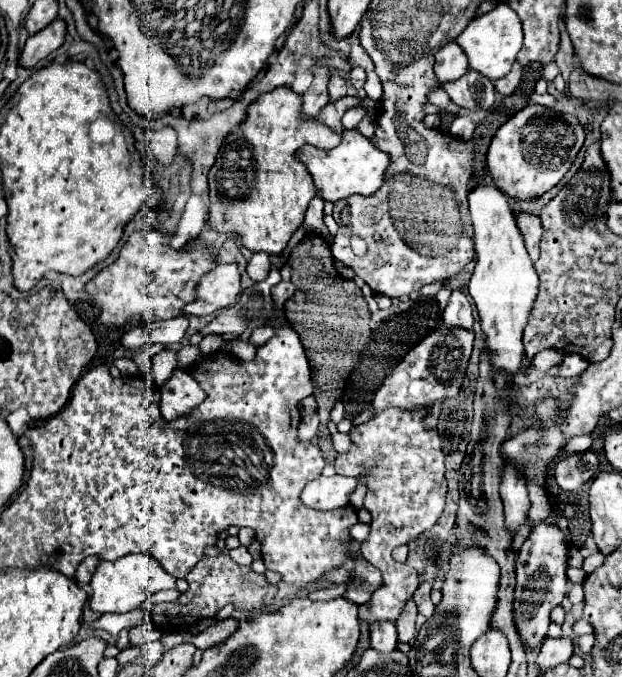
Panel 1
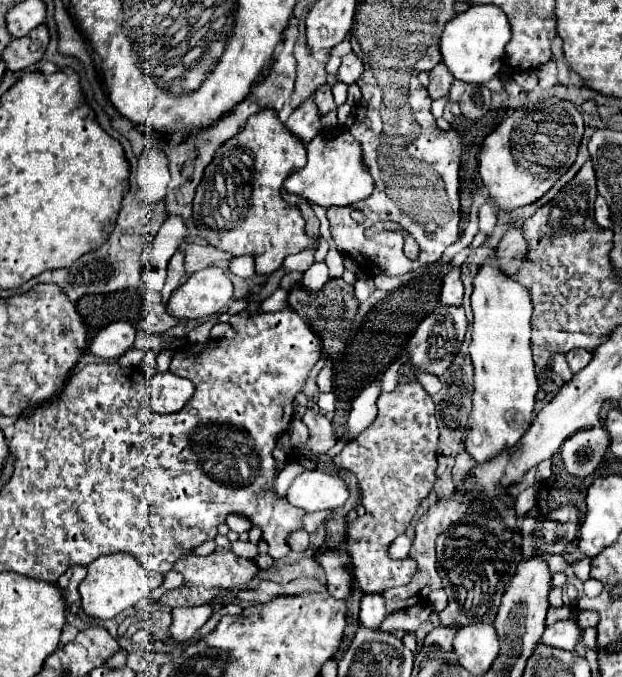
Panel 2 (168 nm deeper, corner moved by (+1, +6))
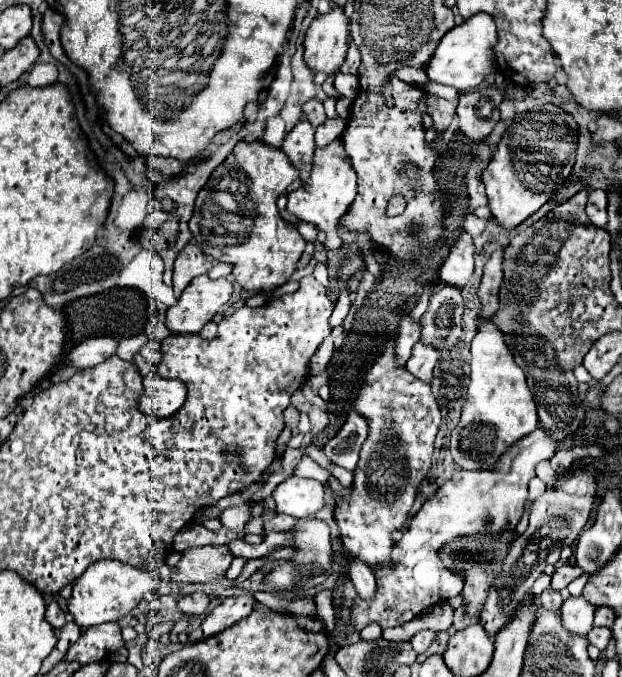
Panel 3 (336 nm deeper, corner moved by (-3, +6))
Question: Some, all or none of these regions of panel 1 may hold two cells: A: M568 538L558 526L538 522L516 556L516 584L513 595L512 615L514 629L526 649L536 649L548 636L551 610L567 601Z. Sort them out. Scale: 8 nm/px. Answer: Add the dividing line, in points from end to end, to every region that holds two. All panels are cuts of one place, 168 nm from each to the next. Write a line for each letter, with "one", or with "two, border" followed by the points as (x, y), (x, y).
A: one

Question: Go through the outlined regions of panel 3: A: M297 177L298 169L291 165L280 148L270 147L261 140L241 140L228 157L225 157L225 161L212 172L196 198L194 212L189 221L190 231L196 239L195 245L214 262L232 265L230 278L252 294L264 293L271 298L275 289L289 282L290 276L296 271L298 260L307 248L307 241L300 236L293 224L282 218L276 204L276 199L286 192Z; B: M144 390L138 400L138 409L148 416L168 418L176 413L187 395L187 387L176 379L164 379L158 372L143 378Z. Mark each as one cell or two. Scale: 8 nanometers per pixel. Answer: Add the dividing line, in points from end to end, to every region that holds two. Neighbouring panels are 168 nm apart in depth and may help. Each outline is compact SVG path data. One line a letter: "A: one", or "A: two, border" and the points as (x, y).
A: one
B: one

